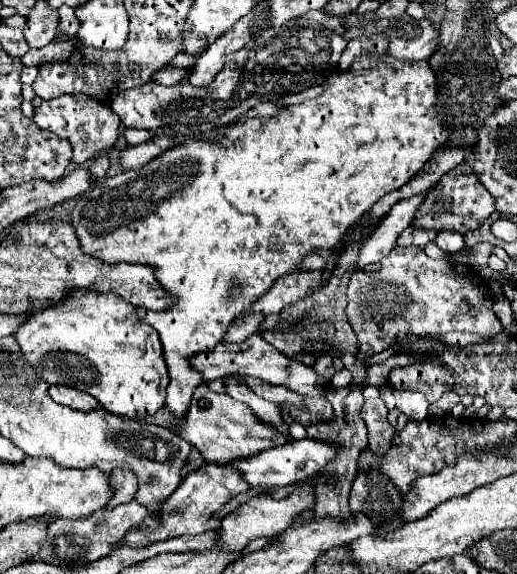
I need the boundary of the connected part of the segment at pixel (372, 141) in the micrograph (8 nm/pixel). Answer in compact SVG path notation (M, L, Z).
M360 56L358 60L352 62L352 66L346 72L342 72L342 74L334 72L332 74L326 82L326 90L318 98L304 100L296 106L288 106L278 116L274 116L272 120L266 120L266 122L262 118L250 118L244 124L242 122L232 124L232 128L228 126L226 136L222 136L222 140L218 140L216 144L208 144L204 140L190 138L186 144L180 144L180 146L164 152L162 156L154 158L152 162L148 162L140 170L128 170L128 172L122 172L118 176L102 178L102 182L94 184L96 188L92 188L80 196L80 202L76 204L76 208L72 212L72 226L76 228L76 236L78 236L84 252L88 252L90 256L96 256L104 262L138 262L138 264L152 266L156 280L168 290L168 294L174 294L178 298L178 302L172 304L172 308L168 308L168 312L154 312L154 310L146 310L146 308L136 308L136 314L140 316L140 320L148 320L148 324L158 332L162 346L164 346L164 360L166 360L166 366L170 372L168 398L166 398L170 412L174 412L176 416L182 416L190 406L190 398L192 398L194 388L198 384L202 384L202 374L198 374L190 368L188 356L216 348L216 344L222 342L224 332L230 328L232 320L236 320L238 316L248 312L248 308L252 308L252 304L260 296L264 296L264 292L268 292L268 288L272 288L272 284L280 276L284 276L288 272L300 272L302 268L298 264L308 254L312 254L320 248L332 250L344 238L344 234L354 224L358 224L366 216L366 212L384 194L390 194L390 192L402 188L416 172L420 172L424 168L424 164L428 162L432 152L448 140L450 134L442 126L438 114L434 112L434 104L436 104L436 76L434 76L432 68L428 66L428 62L394 60L390 56L386 56L384 60Z

